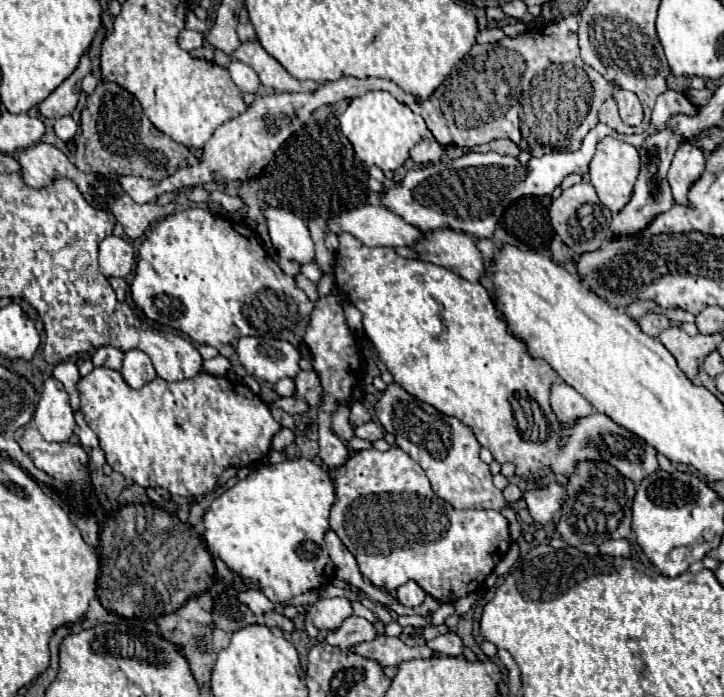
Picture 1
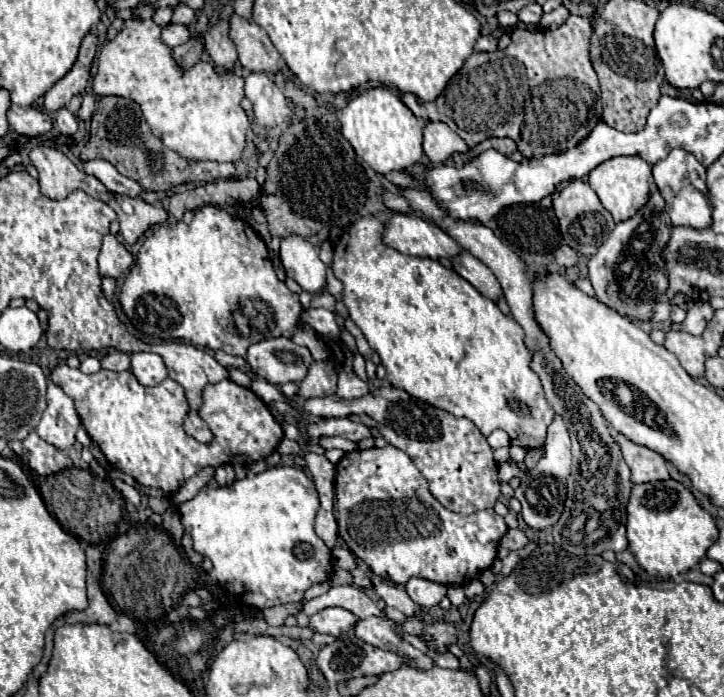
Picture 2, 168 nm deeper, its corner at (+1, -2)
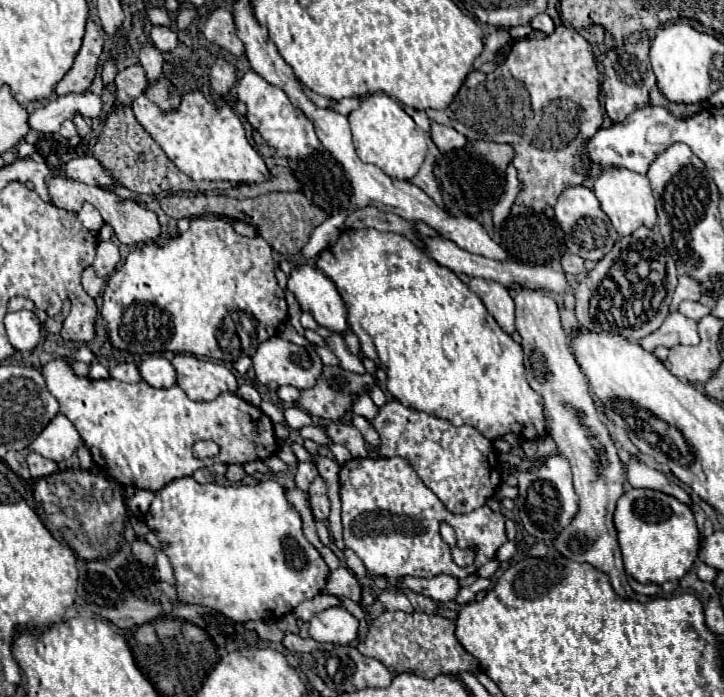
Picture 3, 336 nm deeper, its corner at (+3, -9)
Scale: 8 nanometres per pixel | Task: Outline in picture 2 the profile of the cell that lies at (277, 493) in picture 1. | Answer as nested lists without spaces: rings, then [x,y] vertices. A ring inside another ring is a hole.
[[[297,466],[267,468],[253,478],[235,480],[231,486],[225,488],[205,486],[193,500],[179,506],[181,522],[193,538],[193,548],[213,562],[213,568],[205,574],[209,588],[211,584],[221,584],[243,604],[255,606],[259,610],[299,602],[307,588],[329,580],[333,560],[331,550],[313,530],[317,510],[319,494],[315,490],[315,484]]]

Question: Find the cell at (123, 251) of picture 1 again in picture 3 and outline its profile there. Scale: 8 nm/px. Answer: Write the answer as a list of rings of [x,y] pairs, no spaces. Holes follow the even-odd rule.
[[[99,241],[97,251],[95,251],[95,261],[93,269],[99,277],[109,277],[119,263],[119,249],[113,241]]]

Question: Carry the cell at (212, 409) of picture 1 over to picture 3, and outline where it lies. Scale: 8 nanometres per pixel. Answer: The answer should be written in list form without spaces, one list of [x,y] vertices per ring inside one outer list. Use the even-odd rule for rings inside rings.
[[[65,359],[49,361],[41,369],[41,373],[47,381],[49,393],[59,401],[61,413],[73,423],[73,427],[79,431],[83,439],[83,445],[91,451],[97,469],[123,485],[131,485],[135,489],[159,491],[173,479],[193,475],[199,467],[205,467],[209,463],[221,461],[225,465],[231,465],[231,463],[243,465],[247,461],[257,461],[257,459],[265,461],[267,457],[277,453],[277,437],[275,437],[271,419],[263,415],[257,407],[243,401],[239,395],[223,393],[215,401],[195,403],[185,395],[185,391],[179,385],[173,385],[169,389],[153,389],[145,381],[133,385],[133,383],[117,381],[113,377],[99,379],[99,381],[89,379],[89,377],[77,377],[71,369],[71,363]],[[201,439],[215,441],[221,447],[219,455],[209,461],[195,459],[191,453],[191,447],[195,441],[201,441]]]

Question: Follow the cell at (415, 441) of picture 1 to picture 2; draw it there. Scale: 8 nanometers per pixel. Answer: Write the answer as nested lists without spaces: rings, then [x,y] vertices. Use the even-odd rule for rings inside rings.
[[[383,386],[359,400],[341,400],[339,396],[311,398],[303,404],[303,410],[317,418],[367,414],[377,420],[377,424],[383,424],[383,438],[413,460],[429,482],[431,494],[453,512],[473,514],[487,510],[493,508],[501,496],[493,450],[477,426],[467,418],[457,418],[445,410],[425,404],[423,400],[411,398],[401,388]]]

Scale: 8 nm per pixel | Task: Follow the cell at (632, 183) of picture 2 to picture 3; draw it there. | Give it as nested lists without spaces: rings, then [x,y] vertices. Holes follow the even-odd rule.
[[[609,169],[603,175],[597,177],[595,187],[593,187],[601,209],[607,213],[611,219],[613,227],[621,237],[627,237],[629,233],[637,231],[639,227],[649,227],[653,229],[657,225],[657,213],[655,213],[655,197],[651,195],[649,179],[645,175],[633,173],[629,169]]]

